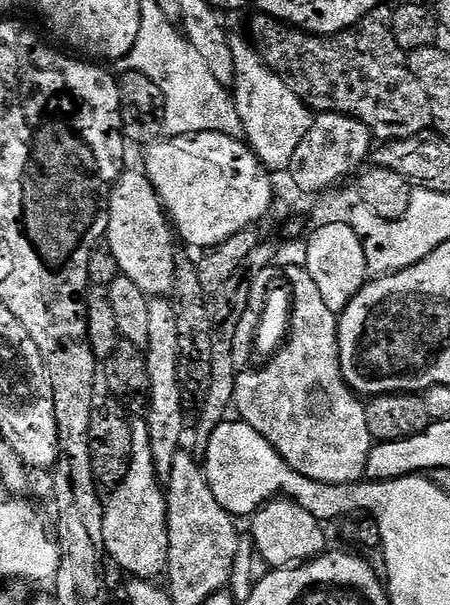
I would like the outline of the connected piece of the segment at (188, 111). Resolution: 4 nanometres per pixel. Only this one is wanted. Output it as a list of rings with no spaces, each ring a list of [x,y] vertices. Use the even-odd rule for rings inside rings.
[[[169,22],[162,24],[154,23],[143,30],[142,35],[136,41],[136,45],[124,60],[126,71],[142,71],[160,85],[162,96],[166,98],[166,118],[164,120],[164,131],[167,136],[176,135],[199,135],[200,133],[224,133],[235,137],[243,134],[240,113],[232,98],[231,92],[225,86],[214,87],[214,79],[198,79],[202,75],[202,63],[198,63],[198,49],[192,49],[189,42],[183,41],[177,47],[174,44],[174,31],[169,27]]]

